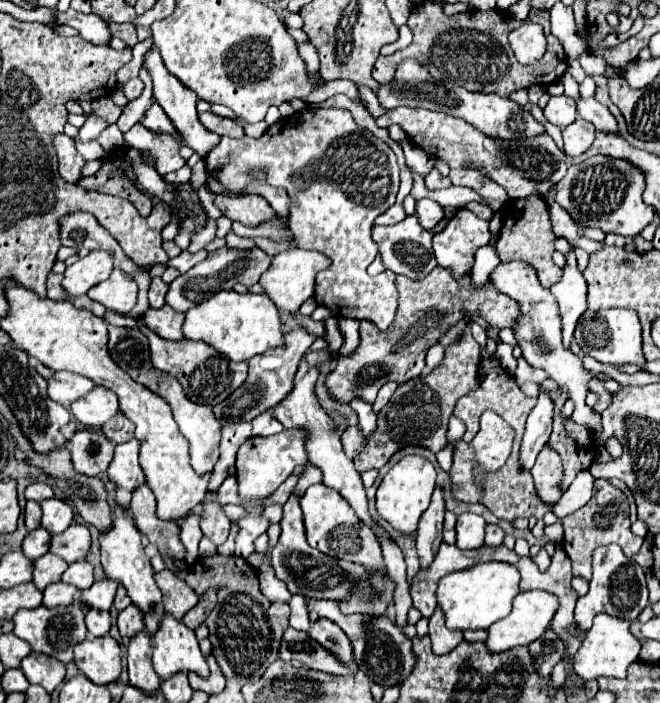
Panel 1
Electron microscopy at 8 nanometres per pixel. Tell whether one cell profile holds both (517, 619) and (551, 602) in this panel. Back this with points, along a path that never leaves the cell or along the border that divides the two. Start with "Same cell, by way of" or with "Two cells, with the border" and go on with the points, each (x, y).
Same cell, by way of (535, 617)

